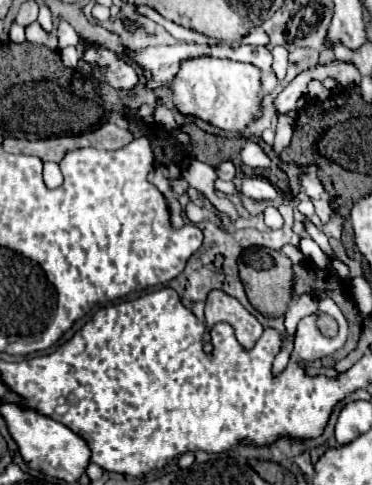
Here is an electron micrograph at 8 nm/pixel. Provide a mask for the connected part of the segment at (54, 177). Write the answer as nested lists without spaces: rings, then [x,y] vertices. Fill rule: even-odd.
[[[45,163],[43,165],[43,179],[45,179],[45,185],[49,189],[55,189],[63,183],[63,175],[61,175],[61,169],[57,163]]]

